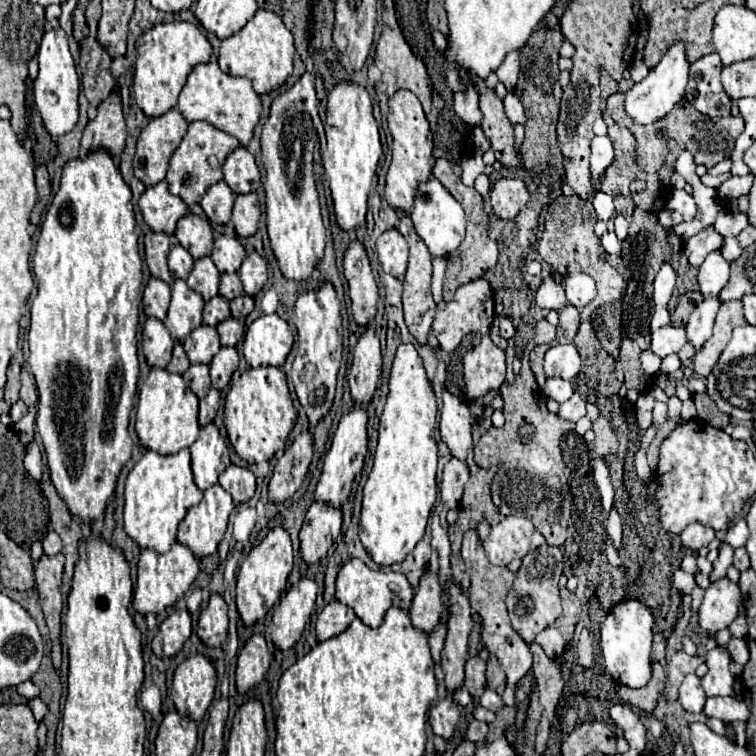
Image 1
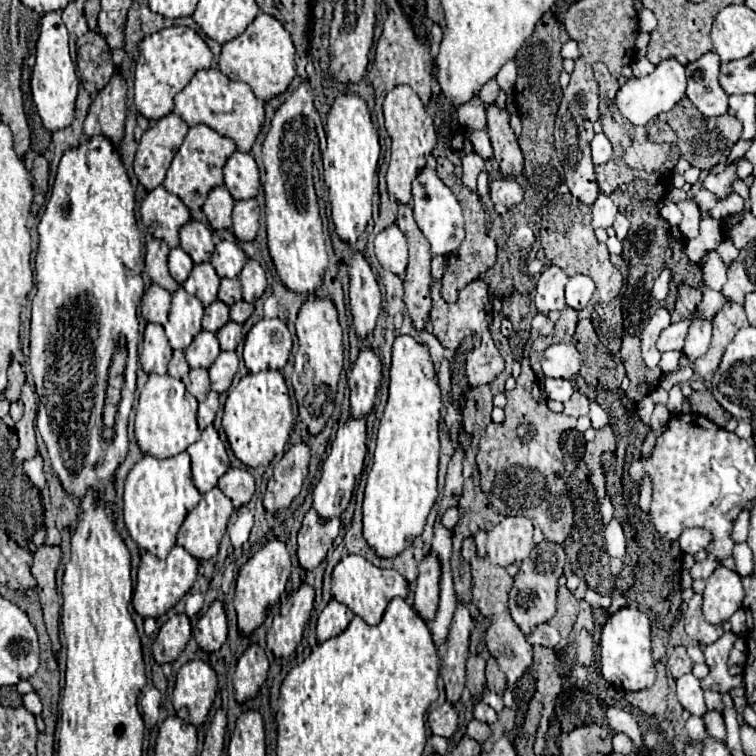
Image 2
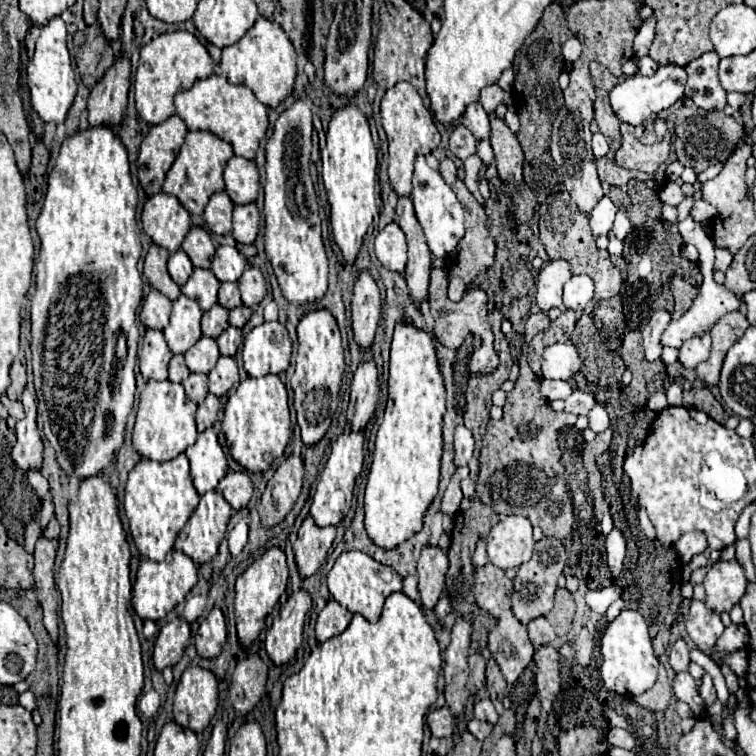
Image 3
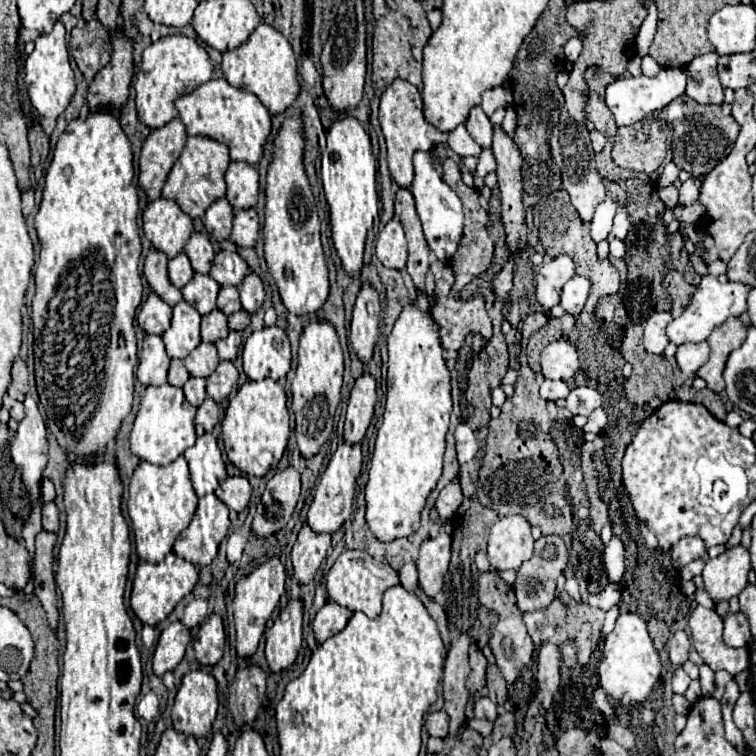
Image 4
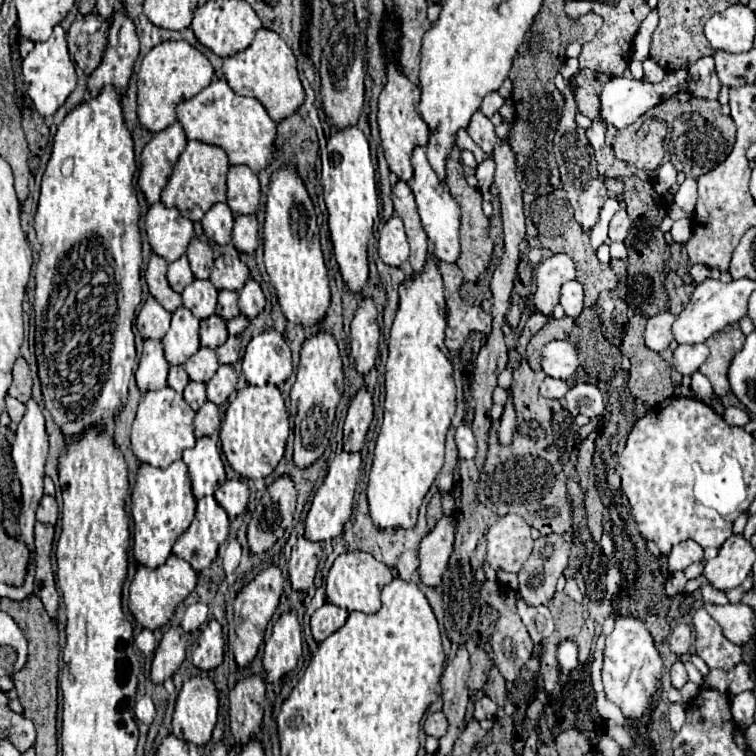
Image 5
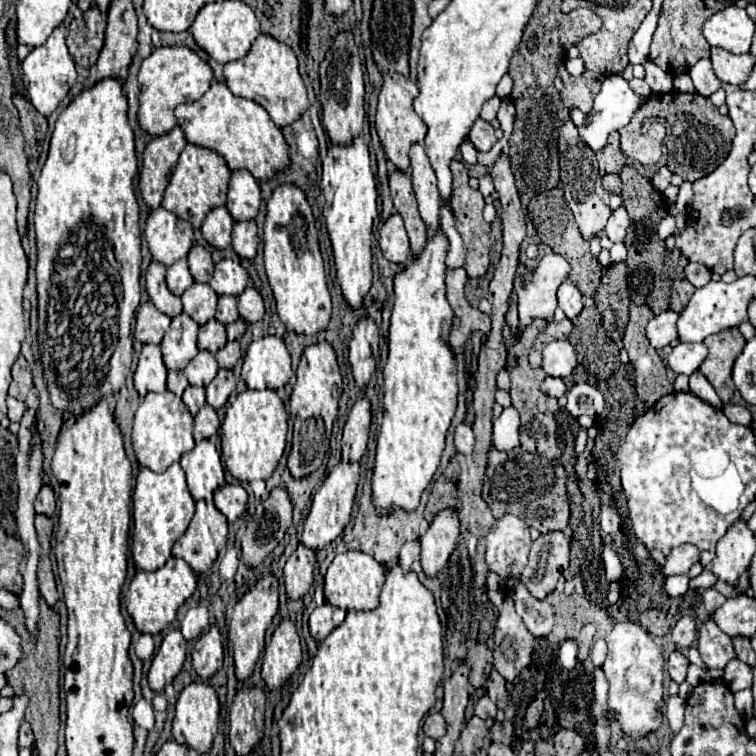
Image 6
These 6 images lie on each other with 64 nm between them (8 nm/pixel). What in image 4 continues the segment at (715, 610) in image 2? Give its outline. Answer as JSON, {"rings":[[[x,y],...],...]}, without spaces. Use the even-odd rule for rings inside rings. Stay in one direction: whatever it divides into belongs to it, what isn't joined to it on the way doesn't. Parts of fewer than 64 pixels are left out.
{"rings":[[[742,546],[726,550],[718,558],[708,560],[702,572],[708,596],[716,604],[730,602],[730,598],[740,596],[748,584],[746,574],[750,568],[750,554]]]}

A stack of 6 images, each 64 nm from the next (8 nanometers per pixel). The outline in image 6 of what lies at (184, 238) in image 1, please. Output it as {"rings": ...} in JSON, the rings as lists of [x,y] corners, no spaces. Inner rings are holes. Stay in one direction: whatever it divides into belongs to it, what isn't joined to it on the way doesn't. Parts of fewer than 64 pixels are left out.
{"rings":[[[194,244],[190,248],[190,252],[188,252],[188,266],[190,266],[190,272],[192,272],[196,282],[208,282],[212,278],[214,262],[212,262],[212,254],[204,246]]]}

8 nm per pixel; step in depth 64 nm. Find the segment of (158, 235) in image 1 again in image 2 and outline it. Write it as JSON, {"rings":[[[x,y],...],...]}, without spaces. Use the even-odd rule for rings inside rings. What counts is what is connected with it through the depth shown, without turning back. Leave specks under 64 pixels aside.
{"rings":[[[154,236],[146,238],[146,272],[152,278],[152,282],[160,284],[162,288],[166,288],[168,292],[174,292],[178,288],[176,280],[170,276],[168,272],[168,252],[170,246]]]}

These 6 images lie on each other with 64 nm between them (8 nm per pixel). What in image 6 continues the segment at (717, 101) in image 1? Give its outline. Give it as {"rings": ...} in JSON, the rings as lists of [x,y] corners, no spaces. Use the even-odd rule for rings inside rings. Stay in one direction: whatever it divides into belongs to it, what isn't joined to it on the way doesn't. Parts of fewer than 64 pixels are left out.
{"rings":[[[702,58],[698,60],[690,70],[688,70],[692,82],[694,82],[694,88],[700,96],[712,96],[718,88],[720,88],[720,80],[716,78],[716,74],[712,72],[712,62],[710,58]]]}

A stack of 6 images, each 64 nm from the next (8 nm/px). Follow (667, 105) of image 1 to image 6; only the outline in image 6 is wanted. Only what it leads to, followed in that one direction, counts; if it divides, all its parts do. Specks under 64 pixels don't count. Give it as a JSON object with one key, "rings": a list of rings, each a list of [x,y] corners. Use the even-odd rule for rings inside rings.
{"rings":[[[620,74],[608,76],[608,78],[604,80],[604,84],[602,84],[602,90],[600,90],[598,96],[594,98],[594,110],[588,114],[588,116],[590,116],[588,124],[578,128],[582,140],[584,140],[594,152],[600,150],[600,148],[604,148],[608,134],[610,134],[612,130],[620,130],[622,126],[630,124],[630,120],[632,120],[632,116],[636,114],[636,110],[640,110],[640,106],[642,106],[644,102],[648,102],[652,96],[656,96],[656,92],[652,92],[652,94],[648,94],[648,96],[634,92],[634,90],[630,88],[630,84],[628,84]]]}

